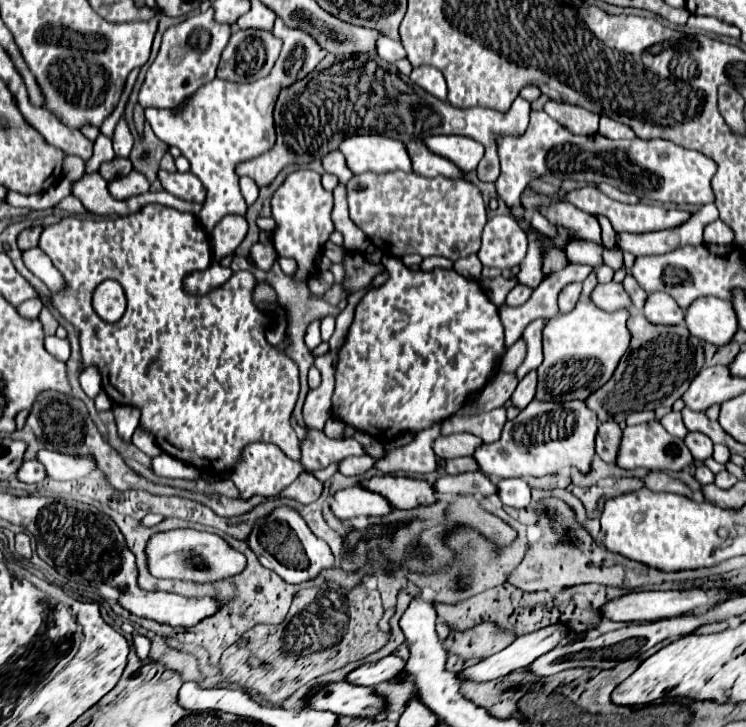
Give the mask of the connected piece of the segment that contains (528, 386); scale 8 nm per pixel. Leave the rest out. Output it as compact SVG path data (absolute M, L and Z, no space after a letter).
M529 372L515 388L515 392L511 396L511 404L517 406L519 410L523 410L535 398L535 386L537 386L537 372Z

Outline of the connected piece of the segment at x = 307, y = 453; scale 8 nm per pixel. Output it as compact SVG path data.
M307 430L307 440L301 442L301 464L309 470L327 468L331 462L343 460L347 456L363 456L363 446L353 438L331 440L323 432Z

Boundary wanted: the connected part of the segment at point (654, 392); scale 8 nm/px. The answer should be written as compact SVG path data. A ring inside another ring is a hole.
M633 314L627 320L627 328L631 332L631 348L623 354L623 360L619 360L611 380L585 400L587 408L597 414L599 422L613 420L621 424L631 412L673 406L703 366L703 346L687 332L685 324L655 326L643 314Z

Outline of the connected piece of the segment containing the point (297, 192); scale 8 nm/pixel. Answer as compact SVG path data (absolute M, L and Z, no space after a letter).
M295 170L271 196L271 210L277 228L273 230L273 246L279 256L295 258L299 264L299 272L293 274L297 282L309 282L311 276L317 274L315 258L323 252L325 242L335 232L331 210L333 210L333 194L323 190L321 176L313 170Z

